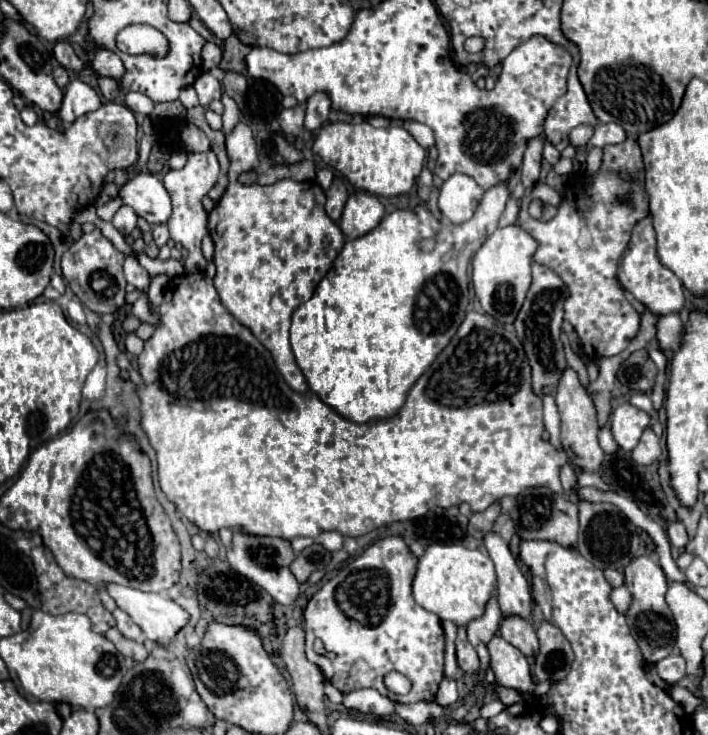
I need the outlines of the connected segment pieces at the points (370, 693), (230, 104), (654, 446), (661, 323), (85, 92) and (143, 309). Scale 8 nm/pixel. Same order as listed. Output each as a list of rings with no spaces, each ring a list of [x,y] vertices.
[[[358,688],[348,694],[344,694],[346,708],[358,710],[362,714],[374,714],[374,716],[390,716],[394,712],[394,702],[386,696],[382,696],[374,688]]]
[[[222,94],[222,104],[224,104],[224,114],[222,114],[224,126],[222,126],[222,132],[230,134],[236,128],[236,124],[240,122],[240,112],[238,112],[236,102],[230,96],[226,96],[226,94]]]
[[[646,428],[646,432],[640,438],[640,444],[632,450],[632,458],[638,464],[652,464],[660,456],[660,442],[652,428]]]
[[[668,314],[658,320],[658,344],[664,352],[678,352],[684,340],[684,322],[680,314]]]
[[[74,80],[64,90],[64,100],[62,108],[58,110],[58,118],[64,122],[64,126],[70,126],[82,114],[98,110],[100,104],[102,104],[100,96],[96,94],[94,88],[90,88],[80,80]]]
[[[146,294],[132,304],[130,312],[132,312],[136,318],[140,318],[142,322],[150,322],[150,324],[154,324],[154,326],[158,324],[158,316],[150,312],[150,304],[148,304],[148,296],[146,296]]]

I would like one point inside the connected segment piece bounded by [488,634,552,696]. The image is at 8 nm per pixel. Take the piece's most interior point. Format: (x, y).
(511, 668)

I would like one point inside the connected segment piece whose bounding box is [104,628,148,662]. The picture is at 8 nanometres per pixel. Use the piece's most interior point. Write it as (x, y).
(129, 648)

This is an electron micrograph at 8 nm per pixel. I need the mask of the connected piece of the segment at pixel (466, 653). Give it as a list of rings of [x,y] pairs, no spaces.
[[[462,626],[458,628],[458,642],[456,642],[456,658],[458,658],[460,668],[466,672],[478,672],[480,660],[478,660],[476,650],[472,648],[472,644],[468,644],[466,640],[460,640],[460,638],[466,638],[466,630]]]

